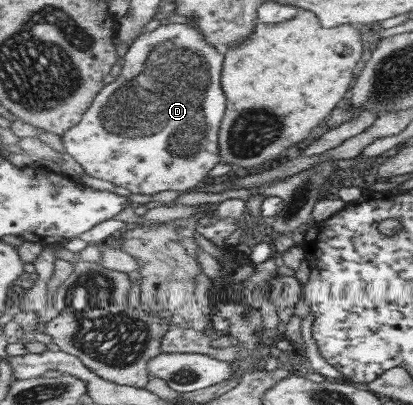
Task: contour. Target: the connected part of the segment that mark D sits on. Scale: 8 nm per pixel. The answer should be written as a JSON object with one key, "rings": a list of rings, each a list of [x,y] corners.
{"rings":[[[163,21],[160,26],[151,32],[141,34],[130,45],[125,57],[123,68],[115,81],[107,84],[97,95],[93,105],[85,112],[84,118],[61,136],[62,145],[66,152],[76,160],[91,177],[110,181],[128,189],[132,193],[151,195],[161,191],[175,191],[177,193],[187,189],[198,189],[207,183],[207,175],[211,169],[217,167],[222,161],[220,156],[220,129],[227,113],[228,96],[222,85],[224,59],[226,58],[212,43],[207,43],[204,35],[198,30],[196,23],[167,23]]]}

